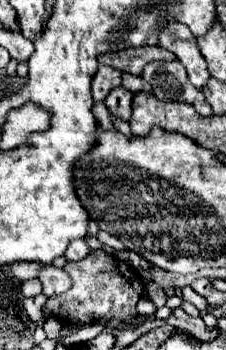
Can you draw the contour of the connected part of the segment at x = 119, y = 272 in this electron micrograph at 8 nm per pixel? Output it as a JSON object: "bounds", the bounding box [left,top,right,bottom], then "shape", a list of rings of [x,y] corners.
{"bounds":[43,250,143,326],"shape":[[[93,250],[81,262],[67,262],[63,270],[71,276],[73,286],[61,296],[47,298],[43,312],[49,312],[63,322],[75,322],[83,326],[93,326],[103,320],[131,322],[137,318],[137,302],[143,294],[143,282],[125,262]]]}

